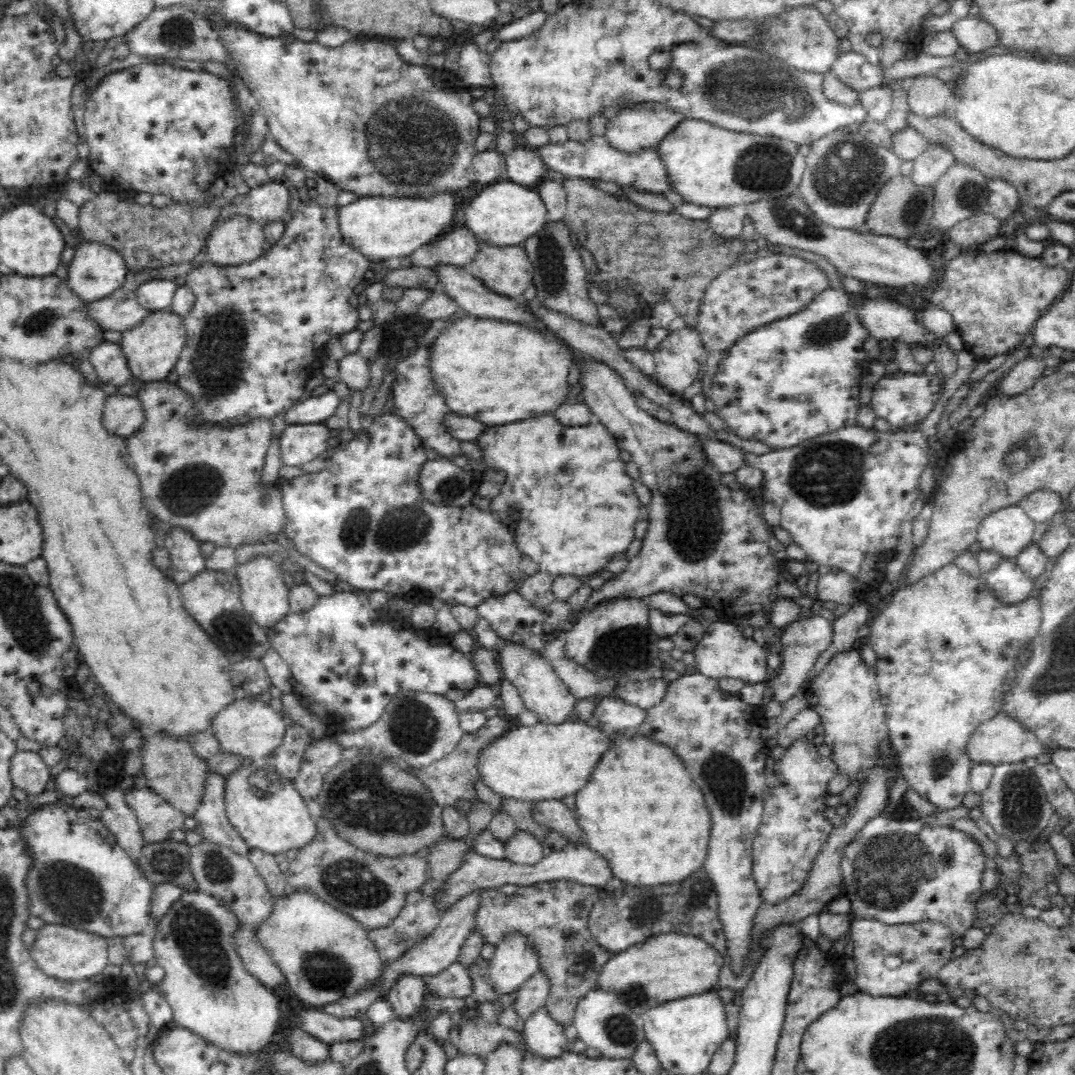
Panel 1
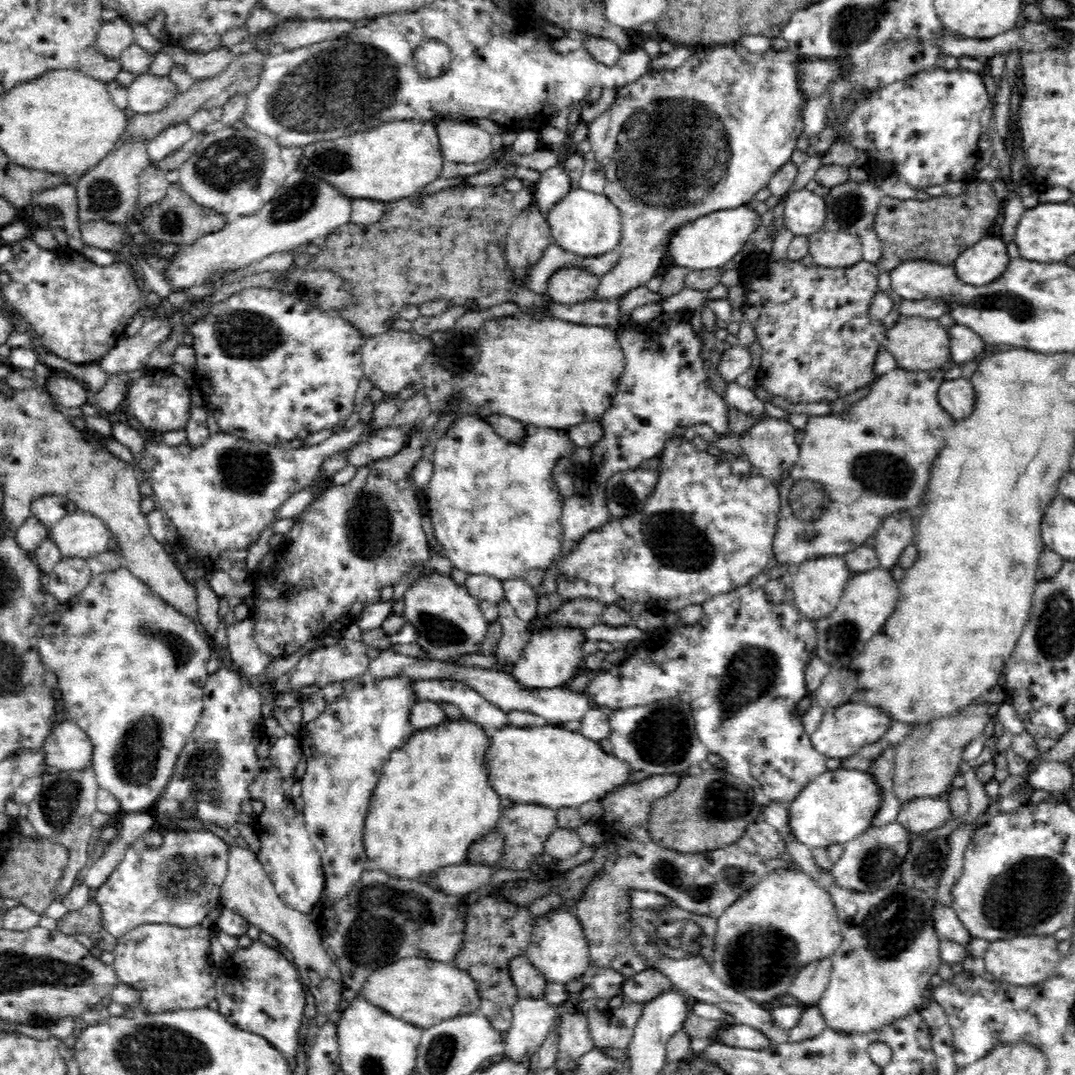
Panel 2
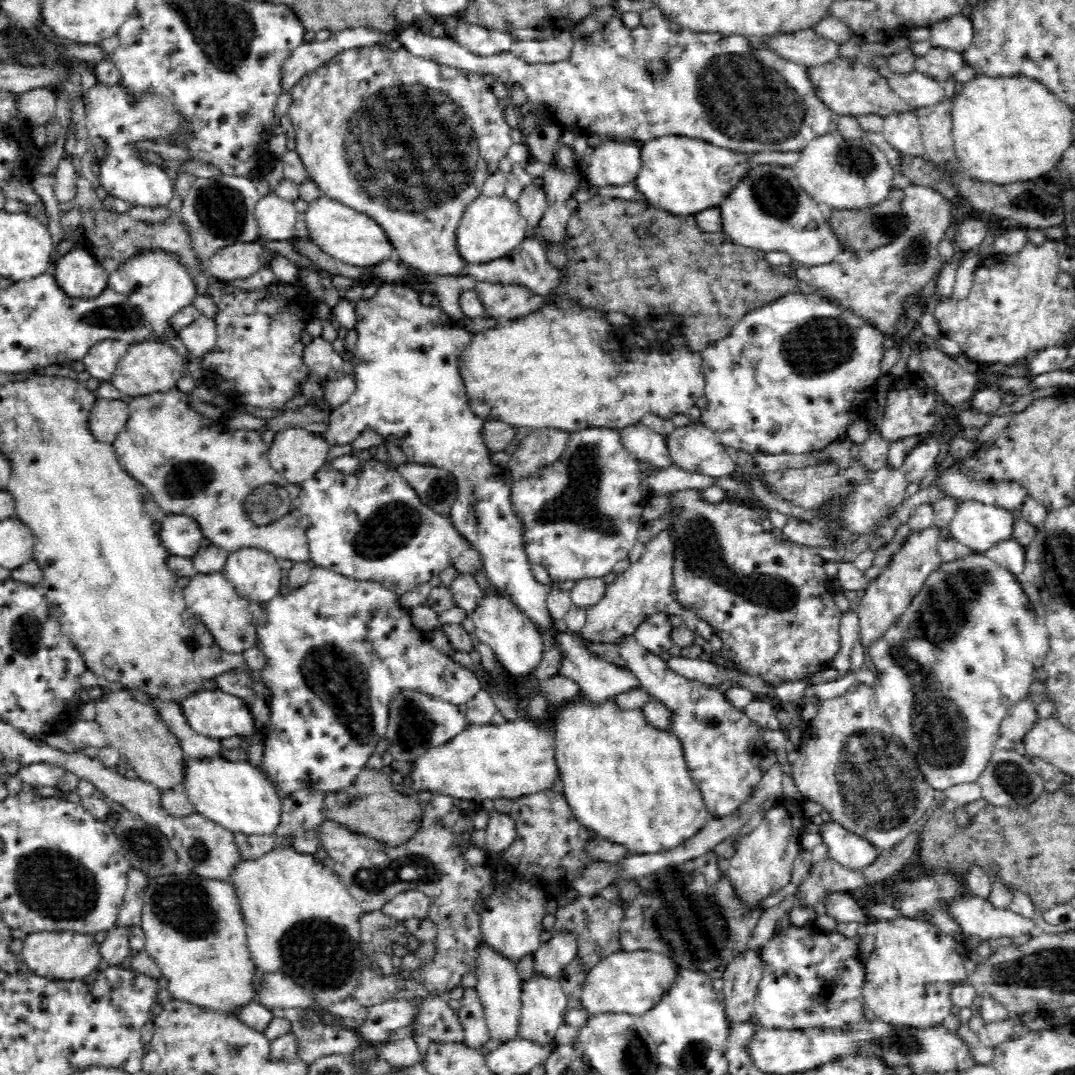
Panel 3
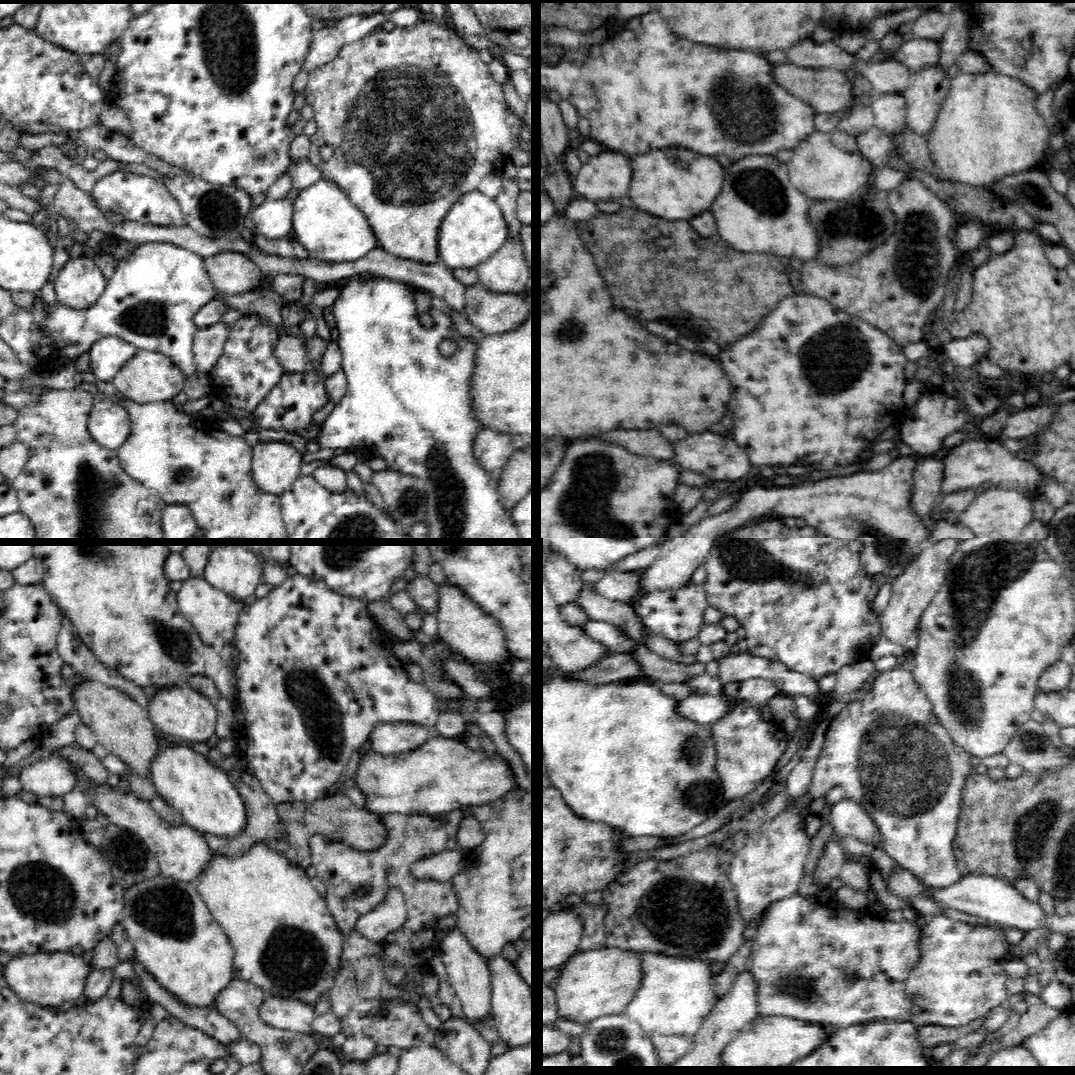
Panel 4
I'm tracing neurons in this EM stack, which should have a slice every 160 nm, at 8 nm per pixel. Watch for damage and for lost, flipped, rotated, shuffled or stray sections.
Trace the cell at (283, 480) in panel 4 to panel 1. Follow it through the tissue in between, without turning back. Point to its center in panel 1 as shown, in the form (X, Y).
(300, 444)

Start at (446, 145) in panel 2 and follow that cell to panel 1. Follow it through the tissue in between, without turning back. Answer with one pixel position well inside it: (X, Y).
(638, 129)

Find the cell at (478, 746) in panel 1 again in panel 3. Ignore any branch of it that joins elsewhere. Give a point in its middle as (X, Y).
(432, 861)

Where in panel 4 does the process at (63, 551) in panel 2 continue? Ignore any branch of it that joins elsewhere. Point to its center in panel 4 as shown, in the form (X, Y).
(998, 516)

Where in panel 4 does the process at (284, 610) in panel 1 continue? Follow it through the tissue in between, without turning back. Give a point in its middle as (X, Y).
(234, 570)

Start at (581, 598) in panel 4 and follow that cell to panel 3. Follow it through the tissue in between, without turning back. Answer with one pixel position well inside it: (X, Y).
(722, 745)

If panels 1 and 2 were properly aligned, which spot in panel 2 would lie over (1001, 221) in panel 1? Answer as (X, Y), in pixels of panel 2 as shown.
(70, 224)

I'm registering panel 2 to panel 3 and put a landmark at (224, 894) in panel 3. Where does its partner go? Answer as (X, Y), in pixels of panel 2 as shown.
(861, 896)

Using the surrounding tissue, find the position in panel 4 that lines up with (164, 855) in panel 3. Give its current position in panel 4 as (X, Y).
(153, 868)

